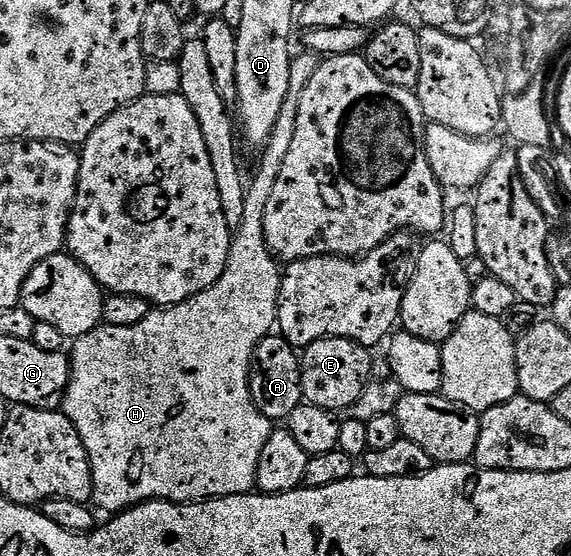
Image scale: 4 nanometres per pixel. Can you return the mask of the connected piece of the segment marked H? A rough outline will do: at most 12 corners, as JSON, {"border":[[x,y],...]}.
{"border":[[297,54],[219,281],[71,344],[62,410],[119,513],[257,490],[264,210]]}

